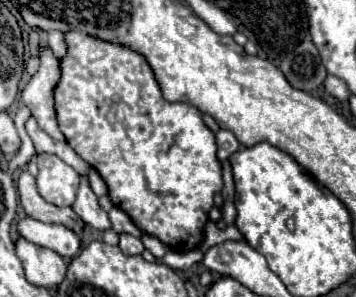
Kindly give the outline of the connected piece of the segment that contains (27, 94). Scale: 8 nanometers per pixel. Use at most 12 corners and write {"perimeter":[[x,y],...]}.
{"perimeter":[[48,46],[38,50],[40,68],[22,90],[38,126],[64,140],[54,114],[52,90],[60,80]]}

